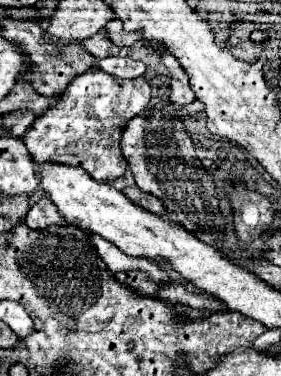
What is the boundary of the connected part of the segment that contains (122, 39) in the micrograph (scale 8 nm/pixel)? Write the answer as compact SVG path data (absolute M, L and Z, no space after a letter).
M111 20L111 22L105 26L105 30L109 32L111 42L117 44L117 46L133 46L135 42L141 40L139 32L125 32L125 30L121 28L119 20Z

